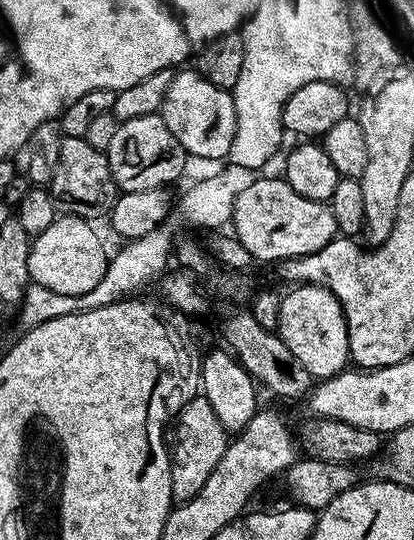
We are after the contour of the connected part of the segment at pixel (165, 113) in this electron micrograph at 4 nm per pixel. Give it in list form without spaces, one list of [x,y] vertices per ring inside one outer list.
[[[185,67],[174,72],[159,115],[163,123],[167,123],[167,131],[179,139],[190,158],[202,157],[205,161],[228,158],[237,122],[232,92],[215,87],[215,83],[207,83],[196,68]]]

